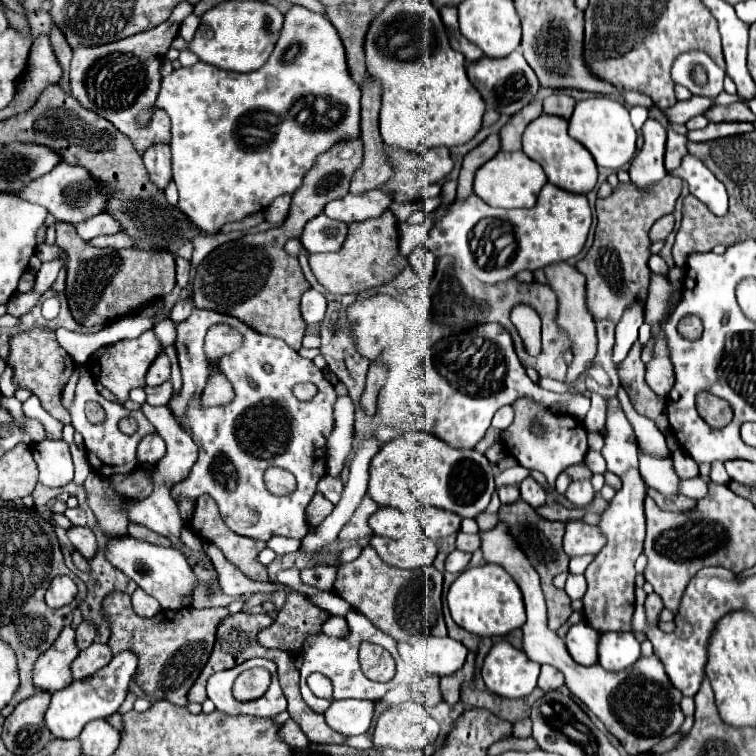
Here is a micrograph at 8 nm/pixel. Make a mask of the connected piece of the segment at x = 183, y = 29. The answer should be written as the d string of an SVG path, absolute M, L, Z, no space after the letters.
M190 14L190 16L182 22L182 26L180 26L180 36L182 36L186 42L188 42L188 40L192 40L192 36L194 36L194 32L196 32L198 24L200 24L200 18L198 18L198 16L194 16L194 14Z

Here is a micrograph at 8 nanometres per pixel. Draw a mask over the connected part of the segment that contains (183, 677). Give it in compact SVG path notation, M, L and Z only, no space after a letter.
M112 592L104 598L102 612L110 624L108 646L114 654L134 652L138 656L138 668L134 674L136 684L152 700L166 700L176 706L188 706L188 690L194 686L198 674L208 662L214 646L214 634L218 622L228 616L226 608L182 608L178 612L160 610L154 618L142 618L132 610L130 596L124 592Z

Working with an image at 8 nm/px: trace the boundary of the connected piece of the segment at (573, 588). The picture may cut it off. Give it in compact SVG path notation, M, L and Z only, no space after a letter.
M570 574L568 580L566 580L566 594L572 598L572 600L580 600L586 592L586 580L584 576L574 576Z

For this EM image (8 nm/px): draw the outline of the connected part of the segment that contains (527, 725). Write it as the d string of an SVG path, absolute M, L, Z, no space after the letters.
M522 718L522 720L514 722L514 736L528 738L530 734L532 734L532 722L530 722L530 718Z

